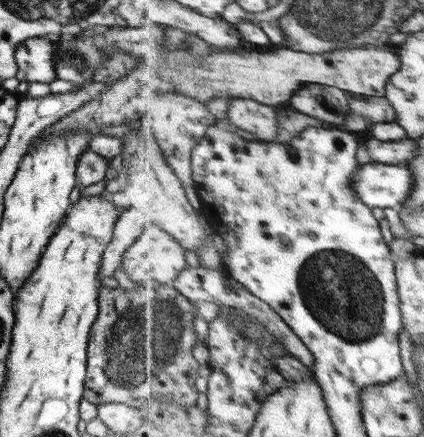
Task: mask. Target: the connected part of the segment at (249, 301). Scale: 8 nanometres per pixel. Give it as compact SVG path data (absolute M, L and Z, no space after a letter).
M190 267L185 269L173 283L179 292L191 301L209 301L220 307L234 307L249 313L263 321L287 346L290 354L299 357L303 364L316 366L315 353L305 344L305 341L295 332L295 329L268 303L255 296L242 282L239 282L228 269L215 270L207 267Z

